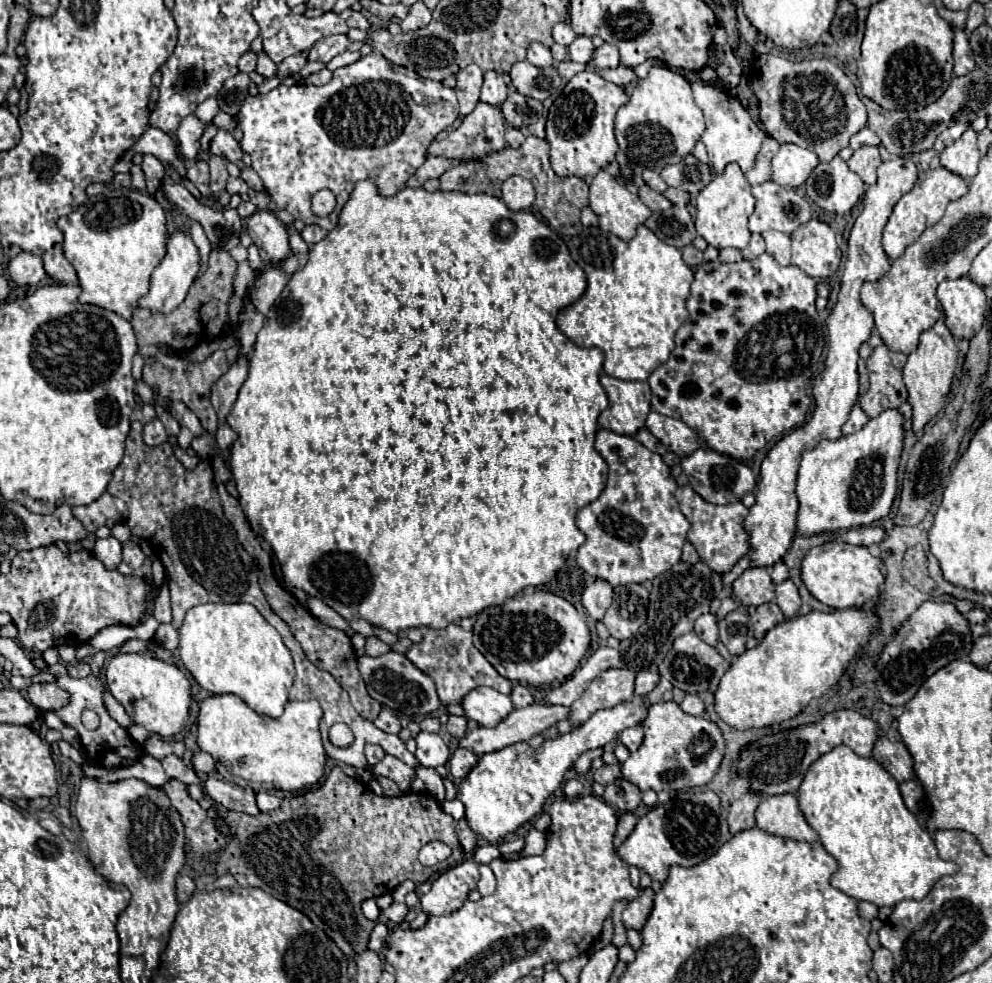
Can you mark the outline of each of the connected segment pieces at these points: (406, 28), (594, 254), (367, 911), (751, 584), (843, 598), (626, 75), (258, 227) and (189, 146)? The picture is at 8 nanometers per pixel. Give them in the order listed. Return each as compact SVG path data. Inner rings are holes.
M417 1L415 5L409 7L409 15L401 21L401 29L403 29L403 33L417 31L421 27L427 27L429 21L431 21L431 11L421 1Z
M639 225L631 241L623 241L613 233L603 233L599 227L587 227L569 241L569 251L573 261L587 275L587 289L579 301L559 311L559 331L579 347L599 347L605 353L605 374L625 381L645 381L653 369L669 359L675 347L675 331L687 319L685 301L693 281L691 267L685 265L679 249L659 241L645 225Z
M375 898L365 900L362 903L362 911L372 921L377 921L381 913L381 909L378 907Z
M749 567L735 583L733 583L735 597L745 607L757 607L775 599L775 585L763 567Z
M829 541L813 547L801 565L801 577L813 597L833 609L861 607L871 599L877 599L885 577L881 573L881 559L873 557L867 547L849 545L843 541Z
M617 67L617 69L599 71L599 75L601 75L603 79L607 79L607 81L619 85L619 87L625 87L625 85L629 85L629 83L633 83L633 81L635 81L635 83L639 81L639 77L635 75L635 71L629 69L629 67Z
M257 211L247 221L247 233L259 249L265 265L281 263L291 257L289 235L285 225L271 211Z
M189 115L179 123L175 131L175 139L179 145L179 153L185 159L195 159L199 155L201 135L203 135L203 123L195 115Z

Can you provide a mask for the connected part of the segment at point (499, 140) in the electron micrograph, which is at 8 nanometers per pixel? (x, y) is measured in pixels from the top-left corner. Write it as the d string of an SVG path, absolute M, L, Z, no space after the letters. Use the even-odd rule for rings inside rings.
M479 103L467 117L463 117L461 125L455 131L449 131L445 141L433 141L427 149L427 155L457 159L457 161L463 161L463 163L477 161L477 159L483 159L483 157L487 157L491 153L497 153L497 151L507 147L503 131L505 131L503 113L499 113L499 109L493 107L493 105Z

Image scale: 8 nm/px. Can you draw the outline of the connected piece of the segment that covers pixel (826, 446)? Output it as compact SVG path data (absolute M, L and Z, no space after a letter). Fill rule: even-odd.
M885 409L875 419L869 419L859 433L841 437L837 441L821 441L815 449L805 451L797 471L797 531L803 537L819 535L825 531L845 531L851 527L871 525L891 511L897 495L897 467L903 445L903 415L897 409Z

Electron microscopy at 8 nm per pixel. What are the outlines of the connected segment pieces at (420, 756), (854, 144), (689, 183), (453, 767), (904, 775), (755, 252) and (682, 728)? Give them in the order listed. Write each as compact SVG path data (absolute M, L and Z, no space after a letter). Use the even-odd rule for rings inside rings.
M419 733L417 735L417 749L415 749L415 759L423 767L439 767L445 765L449 759L449 747L437 733Z
M867 127L851 137L851 149L859 149L863 145L879 145L879 143L881 143L879 137L871 129L867 129Z
M687 155L681 163L667 165L661 171L661 177L669 187L677 187L687 191L689 195L697 195L713 179L713 171L693 155Z
M457 747L455 753L453 753L453 757L449 759L449 773L451 773L453 777L463 779L463 777L475 767L477 759L479 759L479 757L477 757L473 751L463 749L463 747Z
M884 736L877 739L873 749L873 759L877 759L899 783L915 779L913 757L905 743L891 743Z
M759 233L751 235L751 243L741 253L743 253L743 259L747 259L747 261L763 255L765 253L765 241L763 241L763 237Z
M661 701L649 705L647 717L641 725L645 739L641 747L621 765L623 777L641 791L681 791L707 785L715 777L725 755L725 739L711 719L683 713L675 701Z

